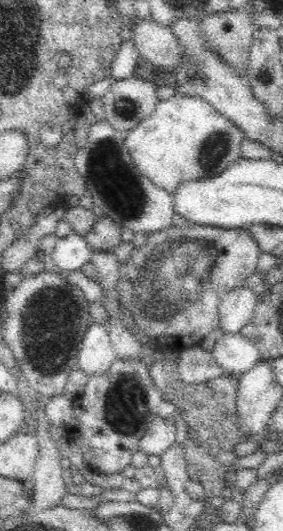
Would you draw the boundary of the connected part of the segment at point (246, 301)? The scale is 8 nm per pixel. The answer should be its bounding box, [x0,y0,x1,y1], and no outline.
[219,284,259,333]

